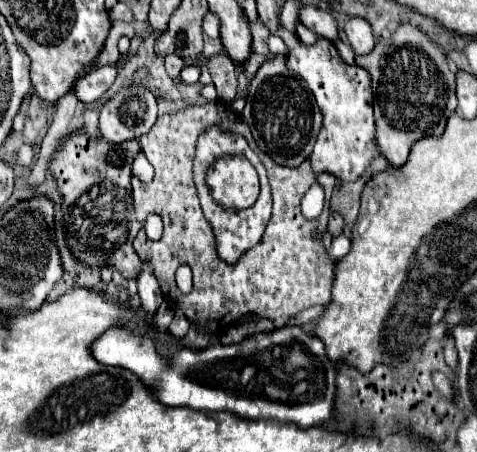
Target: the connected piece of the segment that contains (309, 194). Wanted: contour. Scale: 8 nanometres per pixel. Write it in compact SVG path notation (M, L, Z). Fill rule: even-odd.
M314 184L303 196L301 211L305 218L314 219L318 217L324 206L324 192L320 184Z

